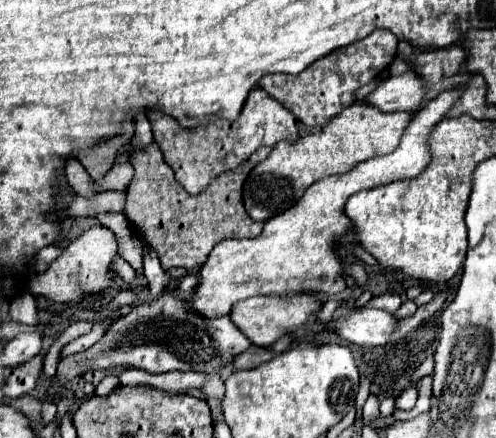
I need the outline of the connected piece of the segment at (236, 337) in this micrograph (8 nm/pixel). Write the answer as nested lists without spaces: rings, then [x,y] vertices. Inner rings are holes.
[[[162,293],[160,297],[146,301],[120,319],[116,319],[104,337],[82,353],[62,357],[58,361],[56,375],[48,385],[40,387],[40,401],[54,401],[60,389],[68,387],[68,381],[82,377],[86,371],[96,369],[114,369],[114,367],[134,367],[148,373],[168,373],[168,371],[196,371],[206,375],[206,399],[214,399],[218,407],[224,401],[224,381],[220,367],[228,367],[236,355],[244,353],[250,347],[250,339],[240,333],[228,317],[206,317],[188,309],[188,301]],[[54,389],[54,391],[48,391]]]

